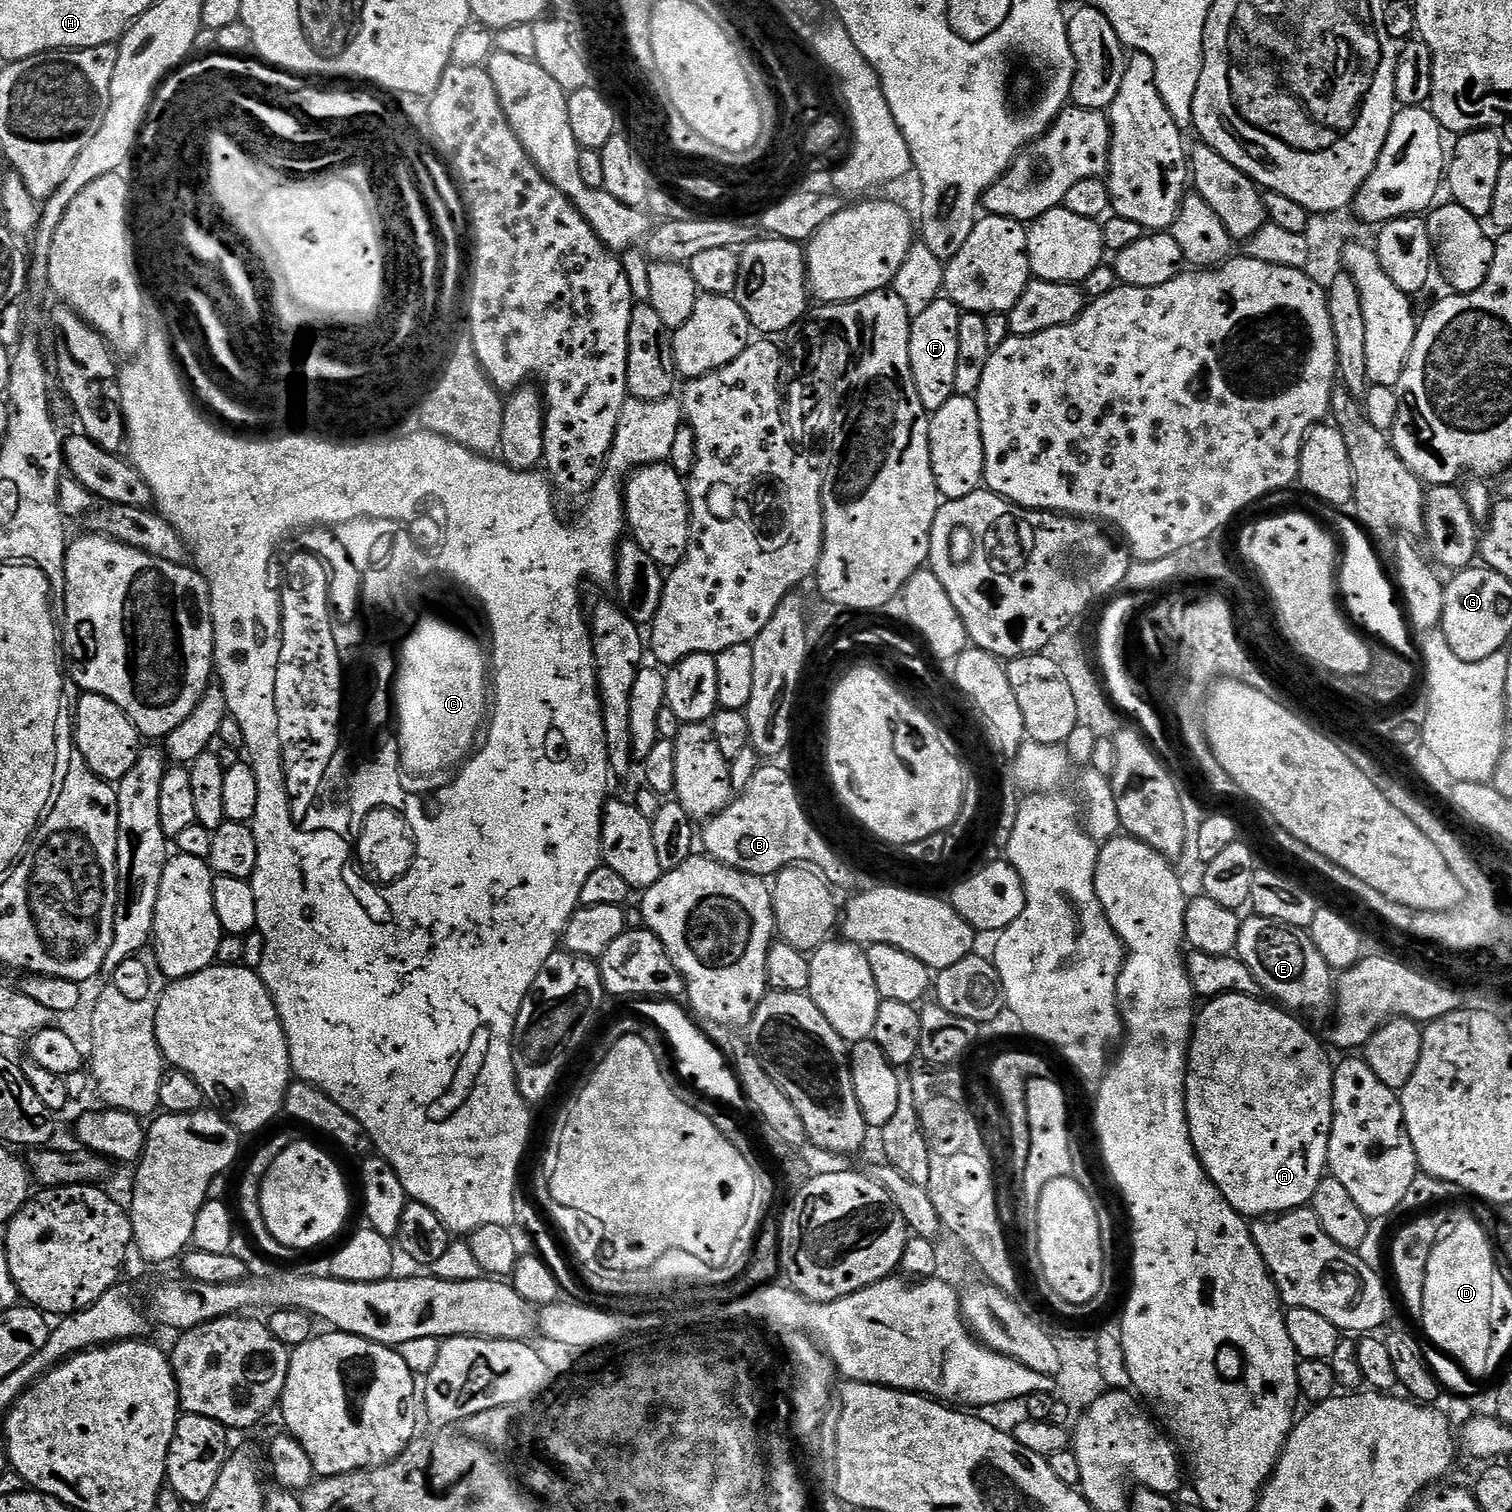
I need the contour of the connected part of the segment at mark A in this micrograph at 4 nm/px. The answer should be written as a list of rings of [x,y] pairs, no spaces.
[[[1230,992],[1223,996],[1209,999],[1204,1009],[1199,1009],[1192,1029],[1192,1042],[1188,1046],[1188,1070],[1184,1077],[1184,1097],[1186,1098],[1186,1114],[1188,1129],[1194,1150],[1202,1162],[1208,1177],[1222,1190],[1222,1198],[1230,1202],[1230,1206],[1245,1218],[1267,1218],[1278,1216],[1295,1208],[1309,1207],[1314,1198],[1314,1190],[1318,1190],[1318,1182],[1322,1182],[1328,1172],[1328,1147],[1330,1146],[1330,1130],[1332,1129],[1332,1069],[1333,1061],[1328,1061],[1324,1053],[1325,1045],[1304,1024],[1295,1020],[1291,1011],[1277,1006],[1275,1003],[1263,1004],[1263,999],[1255,996],[1240,996]]]

